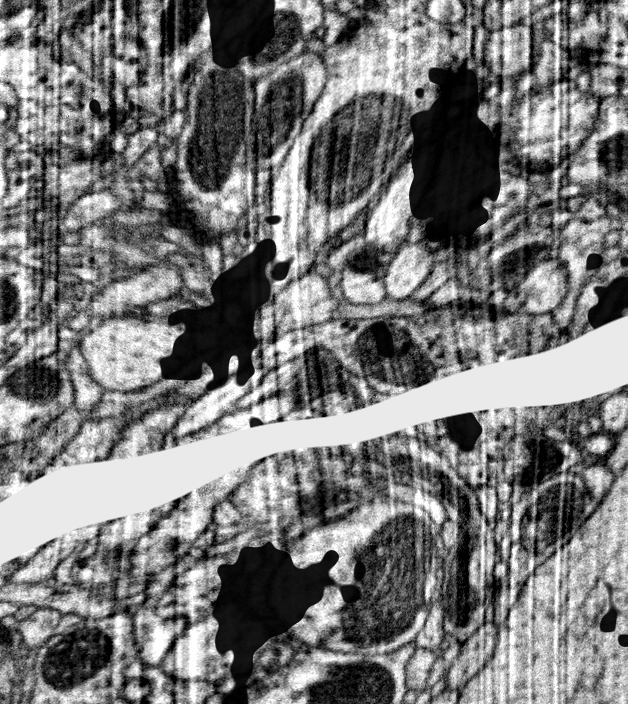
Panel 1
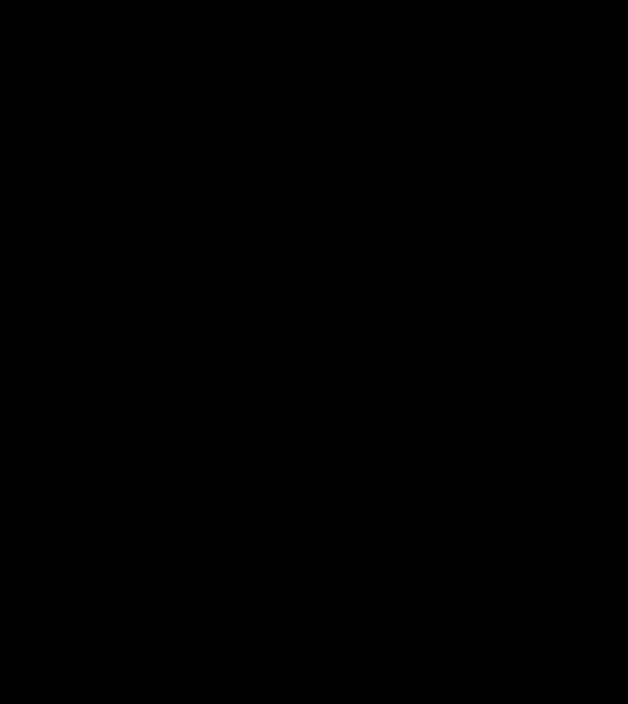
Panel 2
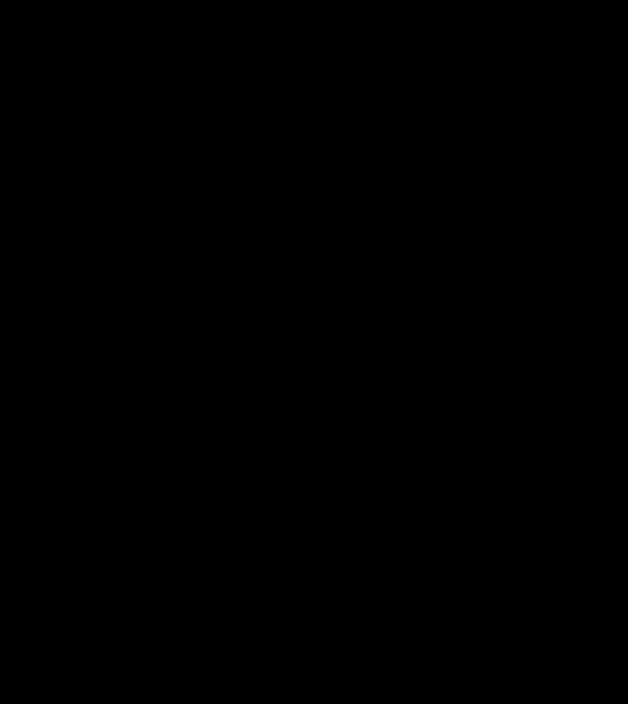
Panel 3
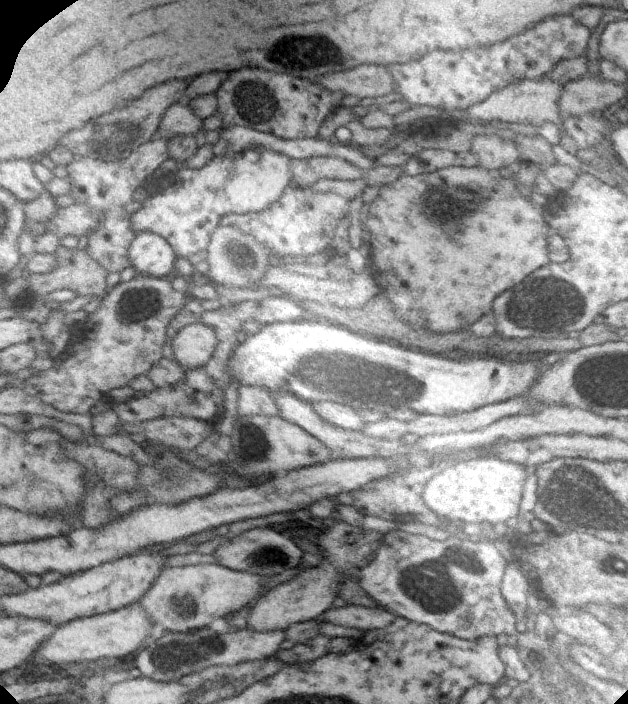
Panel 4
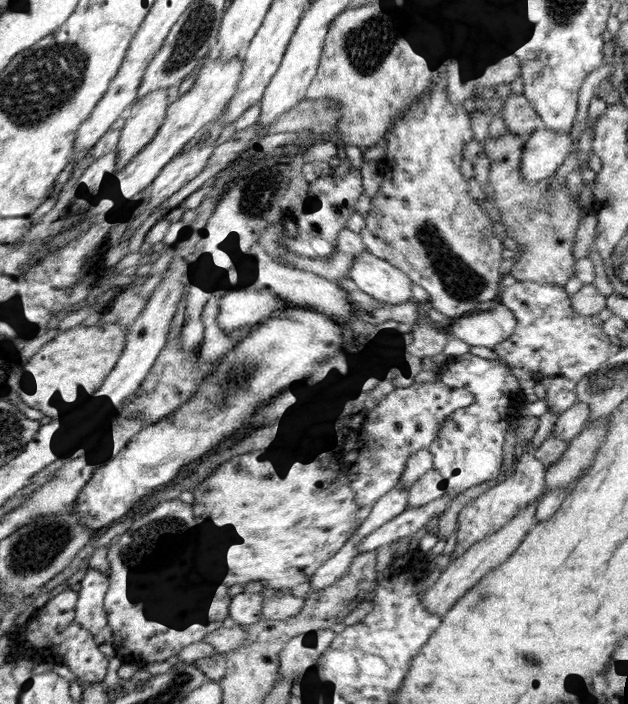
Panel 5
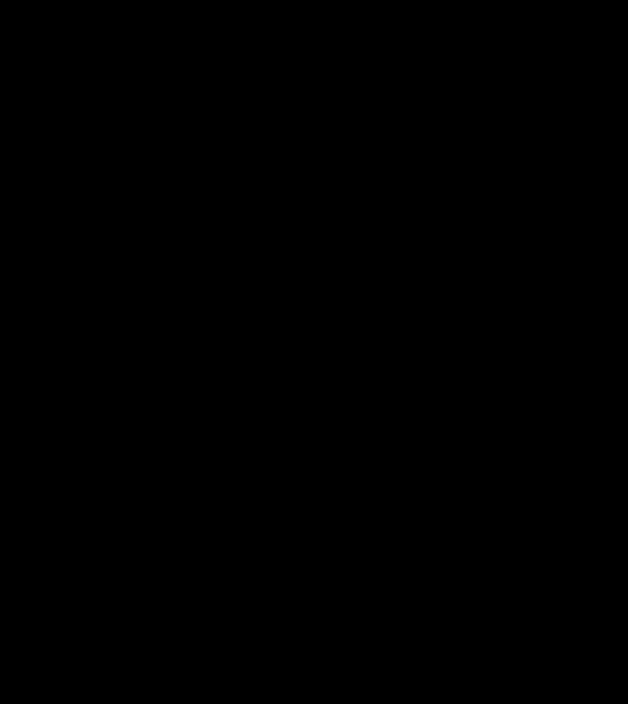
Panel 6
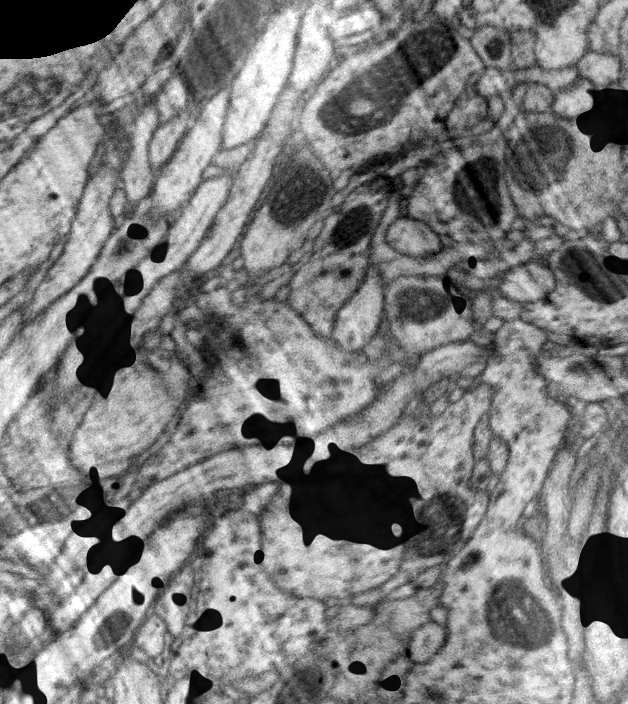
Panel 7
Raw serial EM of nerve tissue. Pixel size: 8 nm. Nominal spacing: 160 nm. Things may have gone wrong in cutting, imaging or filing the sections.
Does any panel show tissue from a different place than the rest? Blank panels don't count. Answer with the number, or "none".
none

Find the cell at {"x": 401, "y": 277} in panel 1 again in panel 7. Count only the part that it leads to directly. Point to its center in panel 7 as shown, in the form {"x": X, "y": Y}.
{"x": 411, "y": 237}

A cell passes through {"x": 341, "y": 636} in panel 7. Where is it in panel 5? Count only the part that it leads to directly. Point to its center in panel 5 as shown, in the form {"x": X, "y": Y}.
{"x": 246, "y": 674}

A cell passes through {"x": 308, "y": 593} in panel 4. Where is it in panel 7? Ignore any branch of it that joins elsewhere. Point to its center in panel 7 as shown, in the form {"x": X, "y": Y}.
{"x": 167, "y": 137}

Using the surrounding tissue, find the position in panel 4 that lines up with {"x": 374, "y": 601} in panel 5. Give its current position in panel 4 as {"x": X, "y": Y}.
{"x": 412, "y": 118}

